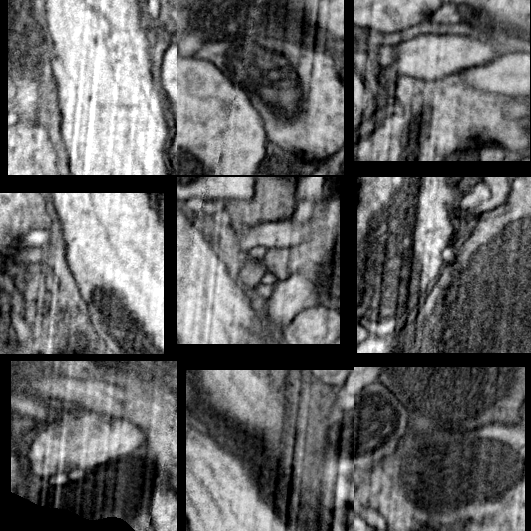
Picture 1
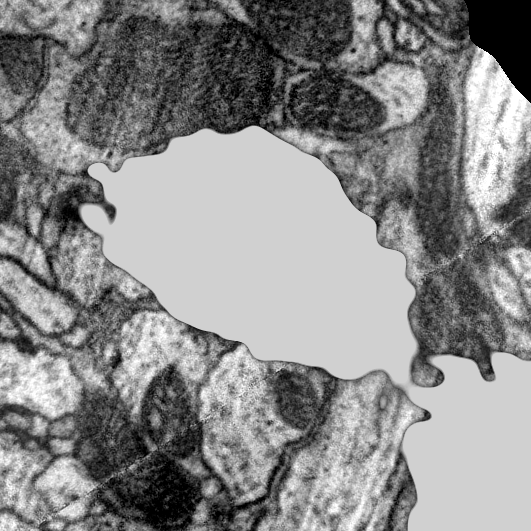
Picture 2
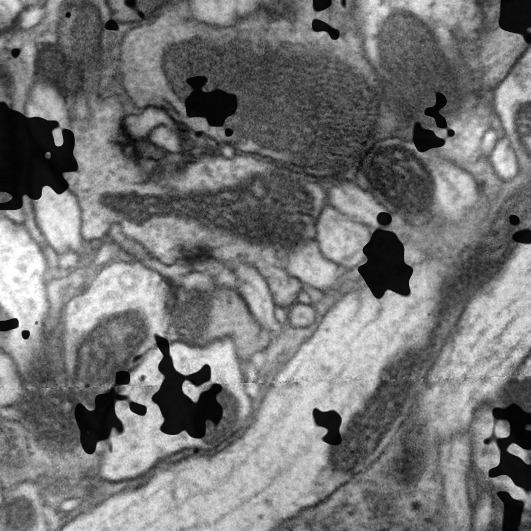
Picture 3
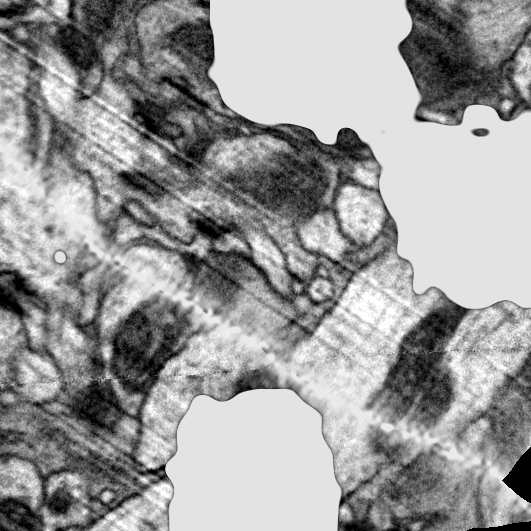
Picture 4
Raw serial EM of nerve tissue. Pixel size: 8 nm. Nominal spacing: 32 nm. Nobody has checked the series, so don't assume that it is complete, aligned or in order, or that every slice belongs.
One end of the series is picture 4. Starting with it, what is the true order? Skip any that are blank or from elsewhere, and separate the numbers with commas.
4, 3, 1, 2

